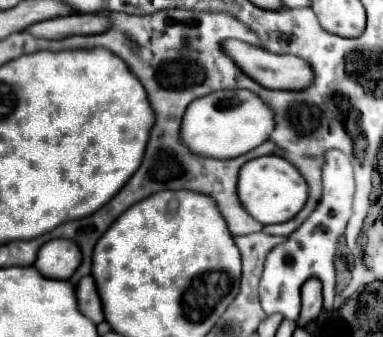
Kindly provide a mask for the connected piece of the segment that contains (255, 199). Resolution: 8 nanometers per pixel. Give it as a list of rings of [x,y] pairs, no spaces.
[[[269,154],[261,158],[253,158],[245,162],[239,170],[237,178],[237,198],[241,198],[241,206],[253,214],[261,224],[277,224],[291,220],[307,200],[307,184],[303,176],[289,164],[285,158]]]

